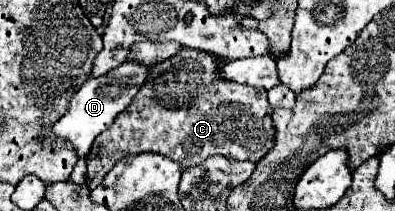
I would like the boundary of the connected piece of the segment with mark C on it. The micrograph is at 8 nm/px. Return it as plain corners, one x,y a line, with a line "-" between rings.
184,47
176,57
152,67
144,87
132,99
132,105
116,117
110,129
96,137
88,153
88,189
96,189
106,173
126,155
136,153
160,153
180,163
180,167
202,165
212,155
222,155
228,161
252,161
258,163
274,147
274,125
270,119
270,103
266,91
260,87
246,87
218,79
216,57
200,53
198,49

